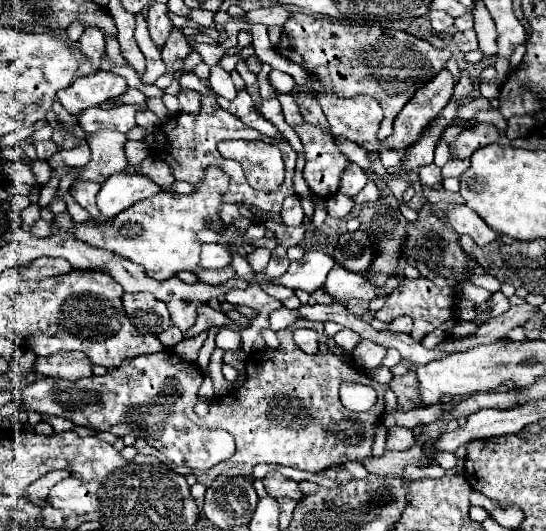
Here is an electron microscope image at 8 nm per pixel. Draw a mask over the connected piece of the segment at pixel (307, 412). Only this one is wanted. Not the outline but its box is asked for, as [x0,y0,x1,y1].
[196,320,384,486]

